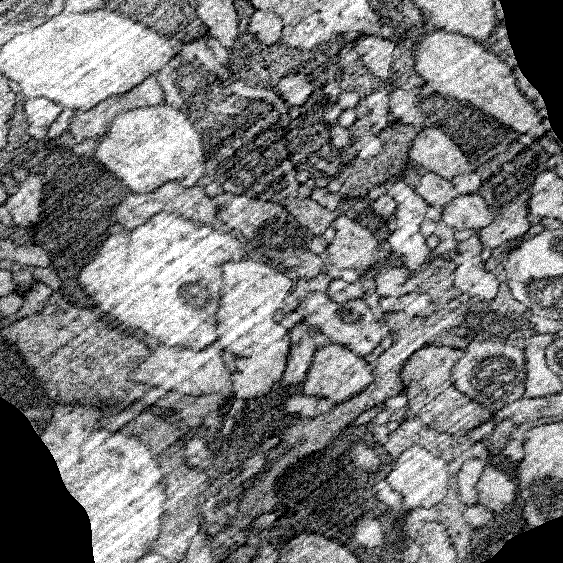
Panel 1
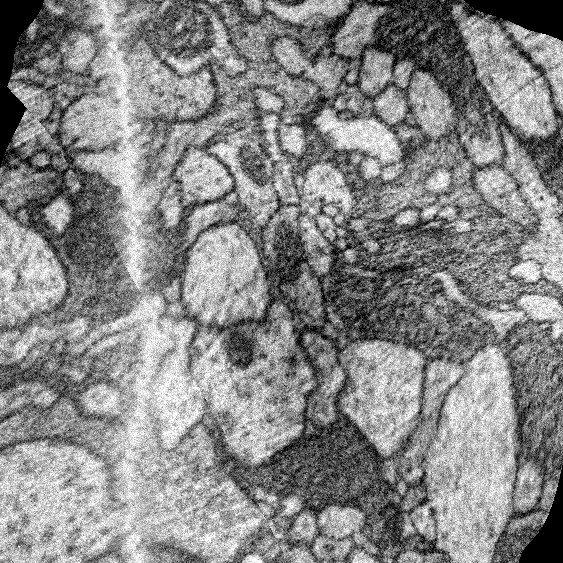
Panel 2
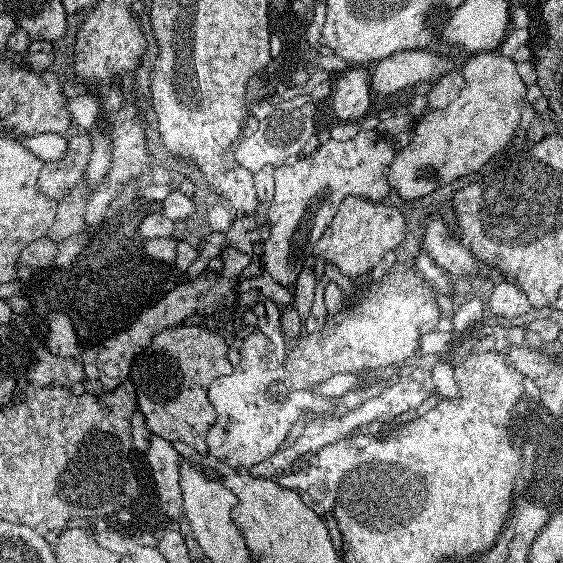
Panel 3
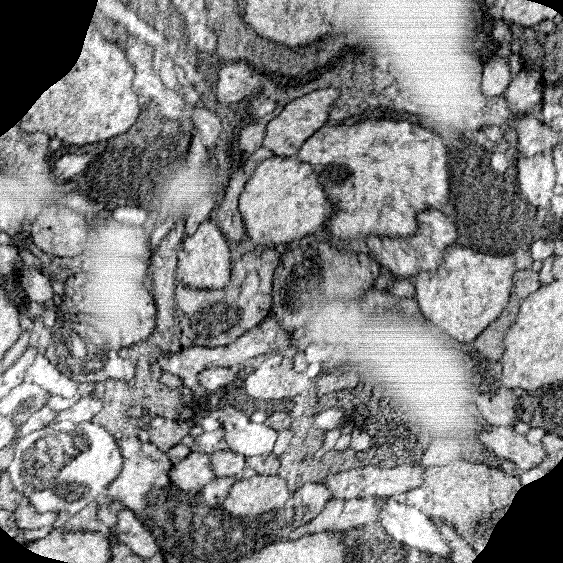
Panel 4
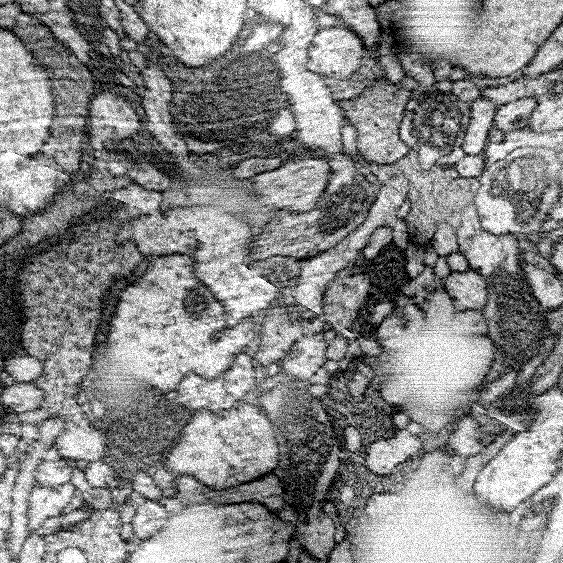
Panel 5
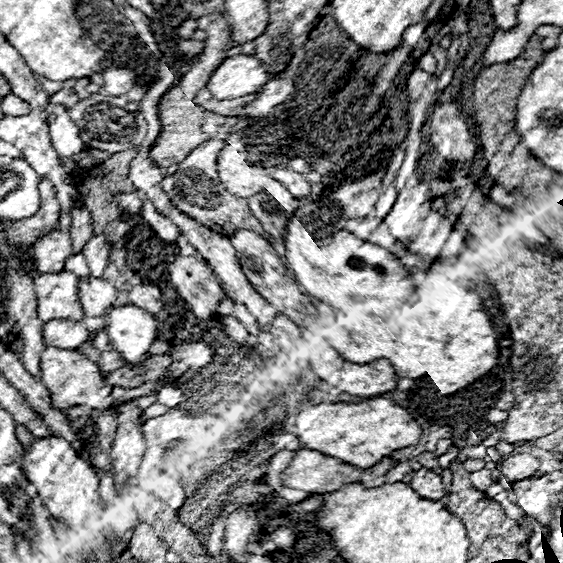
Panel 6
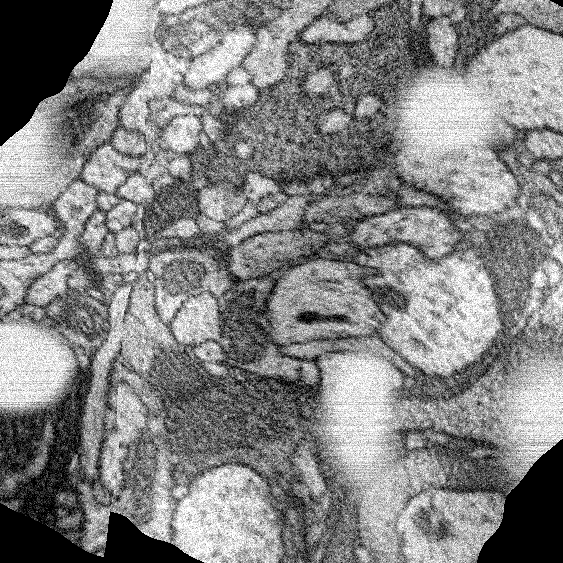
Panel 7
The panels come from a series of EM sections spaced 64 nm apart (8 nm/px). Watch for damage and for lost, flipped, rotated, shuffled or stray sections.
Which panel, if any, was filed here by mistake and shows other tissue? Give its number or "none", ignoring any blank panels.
3

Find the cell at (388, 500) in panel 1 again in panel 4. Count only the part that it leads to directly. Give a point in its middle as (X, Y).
(129, 215)

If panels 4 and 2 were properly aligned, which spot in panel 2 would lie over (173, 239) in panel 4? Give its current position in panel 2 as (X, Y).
(168, 171)

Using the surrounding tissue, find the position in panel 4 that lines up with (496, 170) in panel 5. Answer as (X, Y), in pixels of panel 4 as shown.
(67, 430)

